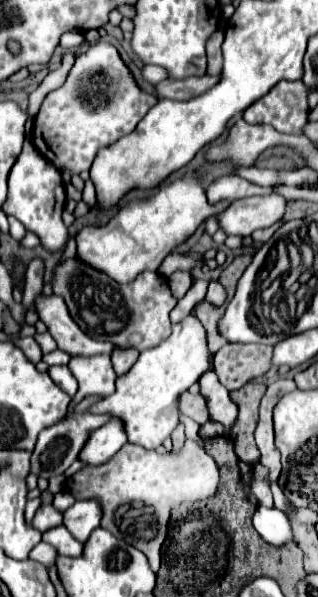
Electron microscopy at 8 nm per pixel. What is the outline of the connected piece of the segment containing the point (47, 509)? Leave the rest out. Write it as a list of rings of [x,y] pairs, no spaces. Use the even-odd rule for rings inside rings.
[[[45,504],[41,506],[37,512],[35,512],[35,518],[33,518],[33,526],[39,528],[41,532],[49,530],[49,528],[55,528],[63,524],[63,512],[55,510],[53,504]]]

